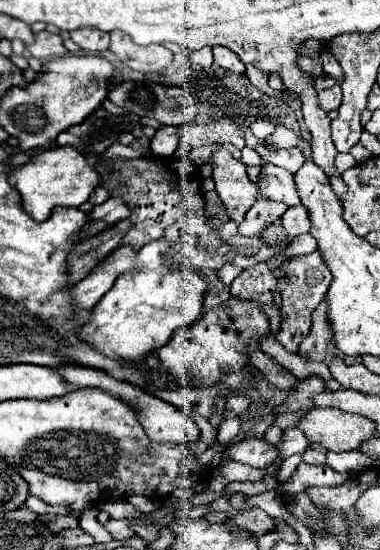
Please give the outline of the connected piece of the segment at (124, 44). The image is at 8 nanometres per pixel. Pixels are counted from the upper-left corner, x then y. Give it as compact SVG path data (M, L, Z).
M114 30L110 32L110 50L132 70L138 72L156 72L172 64L174 54L164 48L162 44L150 44L150 46L138 46L134 44L124 32Z

